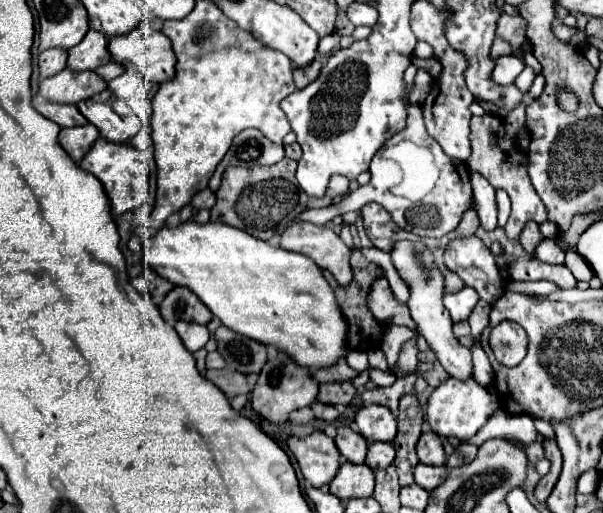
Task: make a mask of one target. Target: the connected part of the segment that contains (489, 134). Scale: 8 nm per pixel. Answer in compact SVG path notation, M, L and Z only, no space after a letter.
M482 115L482 117L472 117L470 123L470 141L472 141L472 155L466 161L470 171L476 171L488 179L488 183L496 189L504 189L510 199L512 199L512 213L506 223L506 235L510 239L518 239L522 227L526 221L536 221L542 223L546 221L546 207L542 199L536 195L528 171L526 171L526 155L516 147L514 139L504 139L504 121L498 115Z

